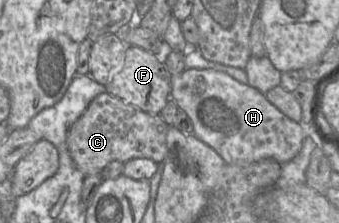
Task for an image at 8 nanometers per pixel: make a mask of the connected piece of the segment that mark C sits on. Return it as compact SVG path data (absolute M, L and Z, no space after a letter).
M107 92L96 96L85 112L71 126L67 147L76 168L84 175L100 174L111 161L127 162L147 158L164 162L167 155L166 136L169 125L158 115L151 115Z

